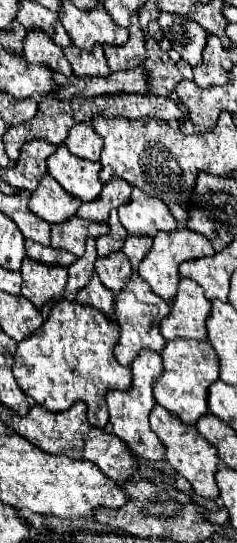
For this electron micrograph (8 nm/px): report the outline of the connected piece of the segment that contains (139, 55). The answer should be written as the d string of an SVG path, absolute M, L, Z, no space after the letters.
M137 16L131 18L129 40L123 46L103 46L107 66L111 70L131 70L145 60L145 36L139 28Z

